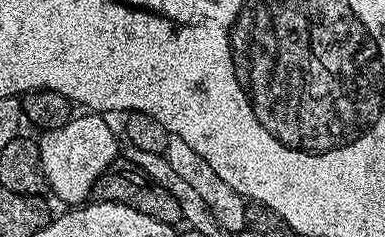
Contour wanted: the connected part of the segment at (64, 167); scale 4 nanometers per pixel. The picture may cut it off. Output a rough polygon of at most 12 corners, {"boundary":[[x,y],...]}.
{"boundary":[[98,114],[37,137],[46,187],[89,201],[119,155]]}

